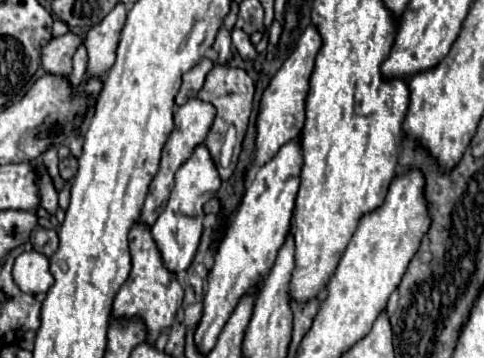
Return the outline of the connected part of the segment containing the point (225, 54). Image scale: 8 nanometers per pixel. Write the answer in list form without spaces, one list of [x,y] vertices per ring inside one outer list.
[[[220,29],[214,41],[214,49],[218,51],[218,63],[226,63],[232,59],[232,41],[230,41],[230,31],[228,29]]]

